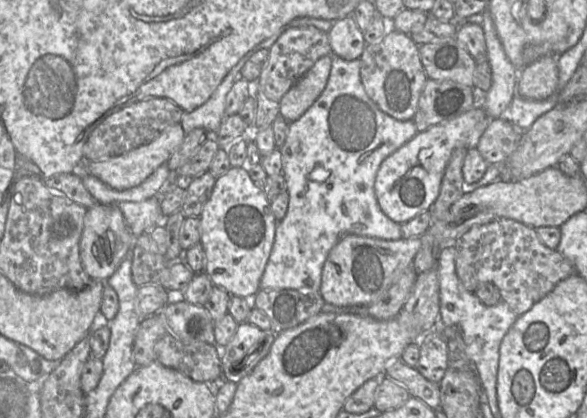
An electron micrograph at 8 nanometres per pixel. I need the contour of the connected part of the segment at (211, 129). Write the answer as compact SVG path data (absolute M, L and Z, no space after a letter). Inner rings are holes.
M247 52L238 63L229 71L223 81L213 92L211 97L201 106L190 112L185 112L181 118L180 124L185 134L196 128L206 130L210 135L215 134L221 123L223 122L225 114L225 99L227 93L232 88L234 82L241 77L240 72L244 64L250 59L252 55L257 52Z

